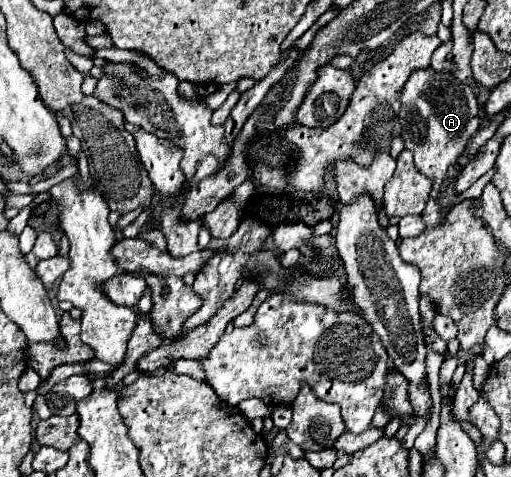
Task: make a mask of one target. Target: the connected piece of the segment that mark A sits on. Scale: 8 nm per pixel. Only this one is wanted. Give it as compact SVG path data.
M426 67L410 73L406 85L402 87L398 121L402 125L402 137L406 149L412 149L414 153L416 169L434 179L434 189L422 213L422 219L426 227L436 227L438 223L444 221L444 213L440 213L440 205L448 205L450 201L456 201L454 185L450 185L450 193L446 193L442 201L434 201L434 197L438 197L438 185L442 183L442 177L446 177L446 169L454 165L454 161L458 161L470 137L480 129L480 105L476 101L472 87L458 81L454 73L444 73L444 71L438 73L432 67Z

